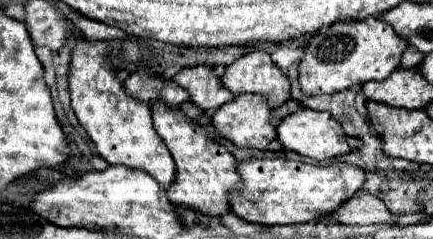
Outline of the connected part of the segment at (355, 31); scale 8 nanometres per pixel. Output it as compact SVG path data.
M367 18L363 22L337 22L325 30L319 30L305 46L305 56L299 64L301 90L309 96L335 94L347 90L351 84L385 80L393 70L401 66L401 56L407 42L395 34L395 30L381 18Z

